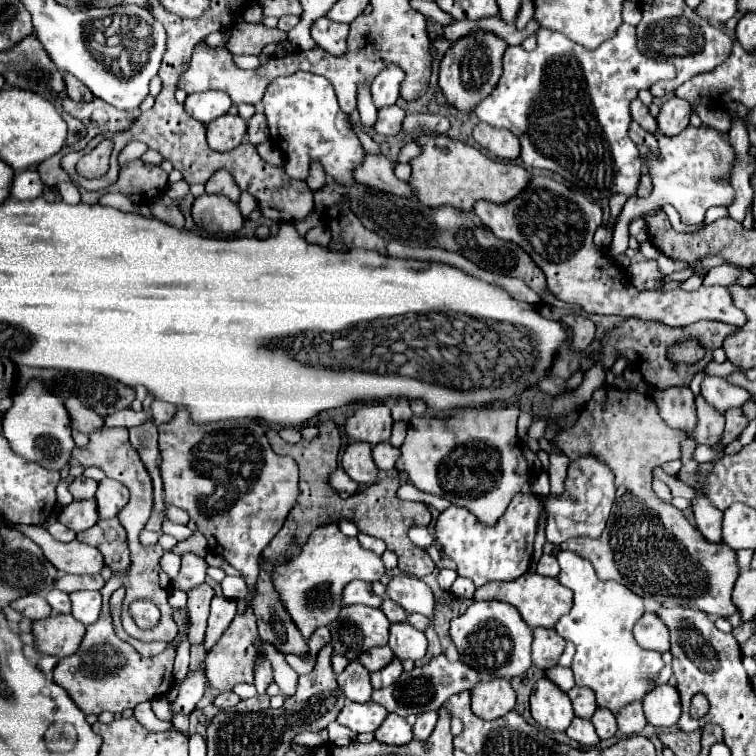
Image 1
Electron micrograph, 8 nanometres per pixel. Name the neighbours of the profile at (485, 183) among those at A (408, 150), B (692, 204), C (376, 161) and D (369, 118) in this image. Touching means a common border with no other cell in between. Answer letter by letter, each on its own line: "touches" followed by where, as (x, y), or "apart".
A: touches (419, 153)
B: apart
C: touches (412, 189)
D: apart

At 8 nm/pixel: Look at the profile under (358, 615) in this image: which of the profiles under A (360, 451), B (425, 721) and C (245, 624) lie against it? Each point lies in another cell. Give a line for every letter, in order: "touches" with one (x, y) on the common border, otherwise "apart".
A: apart
B: apart
C: apart

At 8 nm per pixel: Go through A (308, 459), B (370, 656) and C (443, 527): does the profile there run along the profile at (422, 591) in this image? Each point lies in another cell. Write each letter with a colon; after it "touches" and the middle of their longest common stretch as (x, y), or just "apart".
A: touches (411, 575)
B: apart
C: apart

